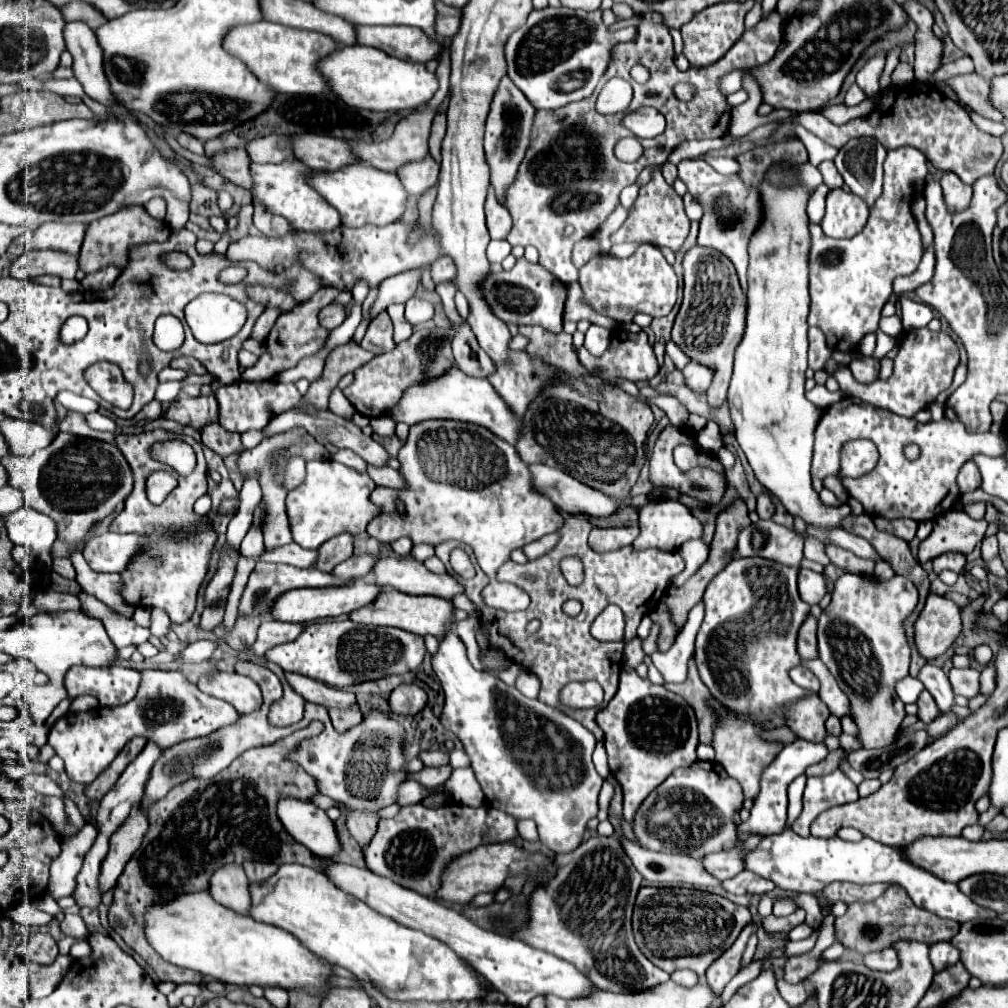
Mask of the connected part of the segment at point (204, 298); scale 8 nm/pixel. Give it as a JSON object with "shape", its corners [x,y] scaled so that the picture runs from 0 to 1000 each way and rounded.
{"shape":[[[200,292],[184,305],[184,316],[195,338],[219,340],[235,332],[245,307],[225,293]]]}

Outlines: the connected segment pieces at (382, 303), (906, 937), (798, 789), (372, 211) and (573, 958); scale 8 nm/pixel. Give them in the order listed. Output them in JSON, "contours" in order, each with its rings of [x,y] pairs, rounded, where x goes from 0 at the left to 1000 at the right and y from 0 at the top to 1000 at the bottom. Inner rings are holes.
{"contours":[[[[416,265],[416,267],[390,273],[388,277],[382,277],[380,281],[376,281],[374,297],[366,307],[366,318],[372,316],[372,313],[376,313],[378,309],[382,309],[388,301],[402,301],[406,295],[410,295],[418,281],[418,273],[420,273],[420,267]]],[[[890,878],[880,880],[880,884],[868,894],[850,894],[840,898],[840,906],[828,912],[828,930],[830,934],[852,947],[860,947],[866,943],[876,943],[886,939],[892,934],[916,934],[926,938],[930,934],[943,934],[951,926],[951,916],[930,910],[928,906],[920,906],[906,898],[896,882]]],[[[795,769],[791,771],[785,779],[783,779],[783,813],[781,813],[781,820],[793,811],[795,807],[795,789],[797,789],[797,781],[799,781],[801,771]]],[[[348,164],[332,172],[311,170],[307,182],[316,189],[316,193],[320,193],[326,199],[326,203],[330,203],[336,209],[338,219],[344,225],[358,225],[364,221],[370,223],[390,221],[400,215],[400,209],[406,199],[406,193],[400,189],[400,184],[396,182],[396,176],[392,172],[376,170],[364,164]]],[[[586,828],[570,844],[553,848],[553,870],[525,890],[527,916],[513,932],[568,955],[586,969],[596,983],[634,985],[664,971],[632,939],[626,924],[626,906],[638,870],[628,860],[610,828]]]]}

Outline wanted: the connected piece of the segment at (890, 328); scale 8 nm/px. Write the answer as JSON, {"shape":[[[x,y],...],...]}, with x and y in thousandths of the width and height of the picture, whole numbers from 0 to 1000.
{"shape":[[[890,313],[883,314],[875,313],[871,324],[874,328],[885,334],[889,334],[896,326],[895,318]]]}

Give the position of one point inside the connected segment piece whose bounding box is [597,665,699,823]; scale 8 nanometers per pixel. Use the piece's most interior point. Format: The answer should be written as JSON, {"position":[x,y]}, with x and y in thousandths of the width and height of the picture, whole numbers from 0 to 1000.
{"position":[644,725]}

